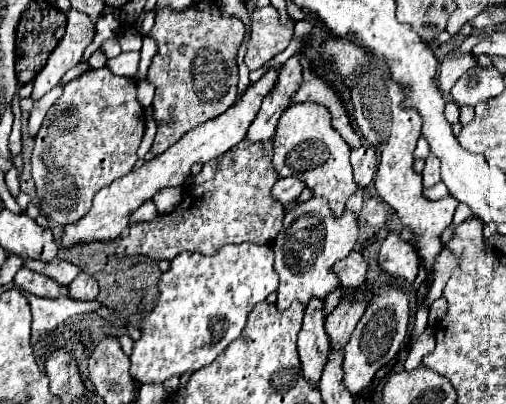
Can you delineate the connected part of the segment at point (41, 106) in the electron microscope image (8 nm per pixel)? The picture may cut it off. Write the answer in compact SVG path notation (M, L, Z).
M57 85L57 87L53 87L49 93L45 93L41 99L35 101L35 105L33 105L31 113L29 113L29 125L27 125L27 131L29 131L31 137L37 135L37 131L39 131L39 127L41 127L47 111L49 111L49 107L61 97L61 93L63 93L63 87Z

